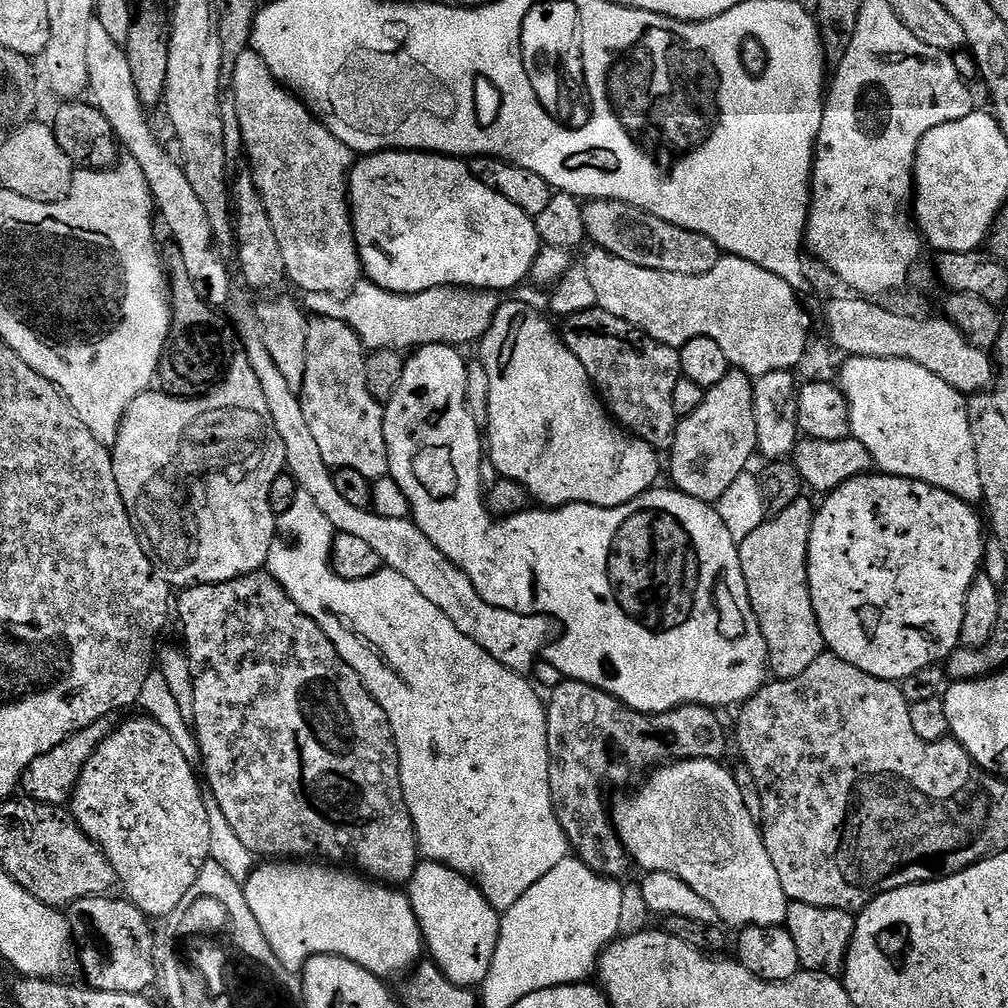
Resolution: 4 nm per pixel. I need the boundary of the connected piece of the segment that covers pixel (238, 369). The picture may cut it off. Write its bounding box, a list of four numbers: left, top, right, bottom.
[110,355,286,590]

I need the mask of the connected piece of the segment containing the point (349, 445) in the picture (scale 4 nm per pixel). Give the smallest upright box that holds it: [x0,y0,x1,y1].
[298,316,388,482]

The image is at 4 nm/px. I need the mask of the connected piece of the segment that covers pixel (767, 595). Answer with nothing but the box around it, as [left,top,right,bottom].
[738,498,826,680]

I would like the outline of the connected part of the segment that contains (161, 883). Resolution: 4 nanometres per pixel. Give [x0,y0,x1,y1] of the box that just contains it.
[70,715,210,918]

